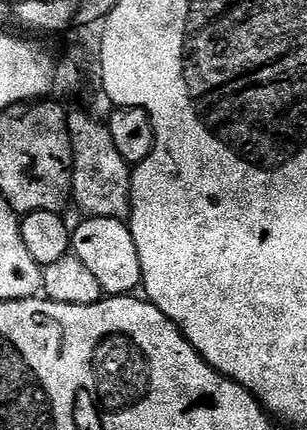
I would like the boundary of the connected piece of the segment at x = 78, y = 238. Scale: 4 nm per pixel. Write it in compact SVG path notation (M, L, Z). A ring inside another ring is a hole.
M83 217L79 226L72 230L72 253L83 262L96 276L100 283L103 295L106 296L130 296L134 289L142 286L142 269L140 268L140 252L136 252L136 240L132 240L132 232L129 225L120 219L106 219L97 217Z

